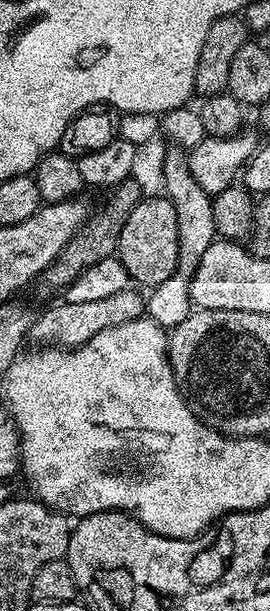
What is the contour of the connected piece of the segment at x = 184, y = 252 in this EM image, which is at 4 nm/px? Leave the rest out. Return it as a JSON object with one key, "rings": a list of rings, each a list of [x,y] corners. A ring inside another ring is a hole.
{"rings":[[[175,146],[165,147],[164,152],[164,188],[163,195],[174,206],[174,214],[178,214],[178,262],[176,272],[166,278],[146,296],[146,316],[165,330],[176,328],[182,322],[186,322],[188,315],[194,311],[188,298],[192,274],[198,270],[198,262],[202,262],[202,254],[217,239],[214,226],[214,206],[212,197],[194,182],[194,174],[190,174],[188,165],[188,152]]]}

